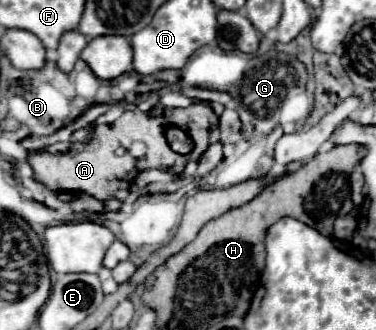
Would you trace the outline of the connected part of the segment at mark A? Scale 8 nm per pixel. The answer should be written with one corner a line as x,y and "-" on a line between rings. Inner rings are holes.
155,107
151,113
141,113
139,109
133,111
125,111
121,119
115,121
115,125
109,125
105,129
95,129
95,137
85,143
83,147
75,147
65,155
51,155
47,151
35,153
29,157
29,163
35,171
35,179
41,181
45,187
49,187
51,191
71,191
71,193
87,193
99,201
107,201
115,195
117,189
129,189
131,183
123,183
123,157
119,157
117,161
117,153
119,149
123,149
123,143
133,143
135,139
143,141
147,145
147,163
143,161
135,161
133,165
133,173
145,171
145,169
163,169
169,171
173,175
181,175
187,161
195,159
201,149
197,149
191,155
179,155
175,153
167,139
165,139
165,125
171,125
177,121
169,121
167,119
167,111
159,111
159,107
-
119,165
119,167
117,167

